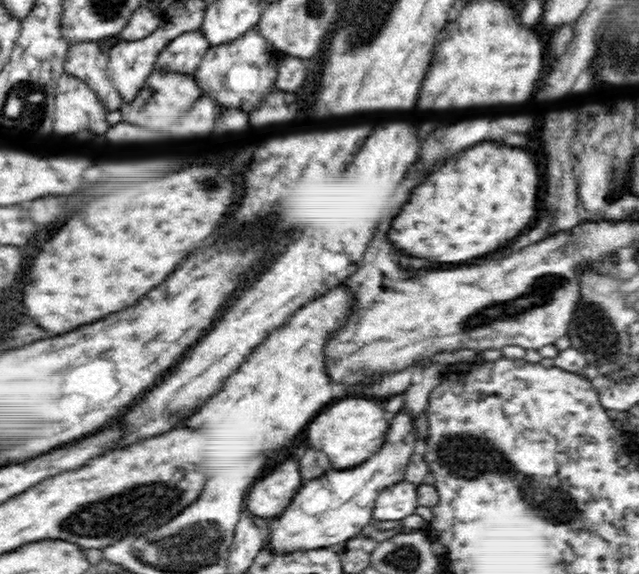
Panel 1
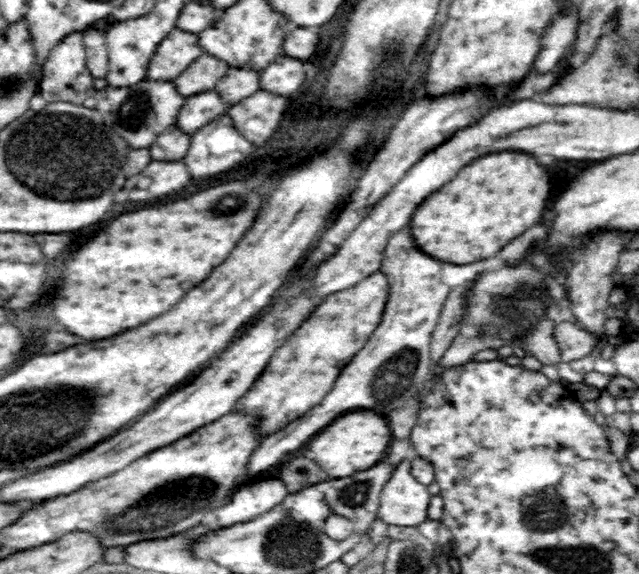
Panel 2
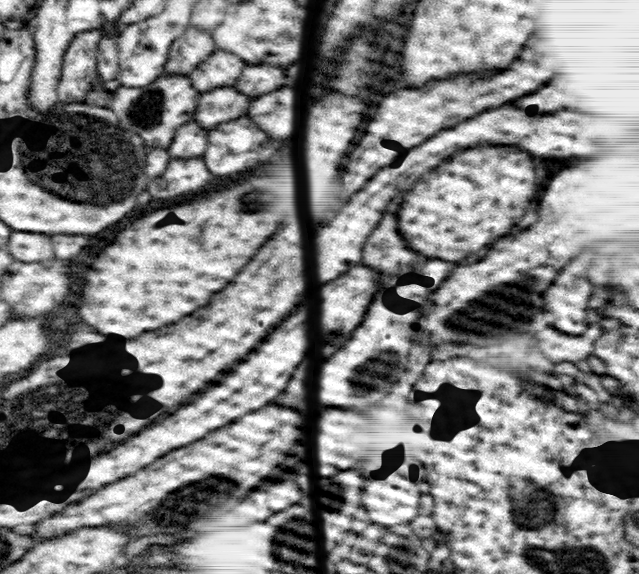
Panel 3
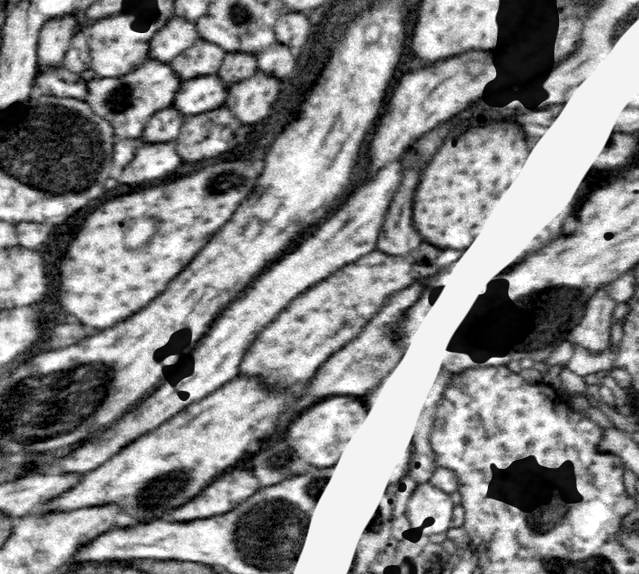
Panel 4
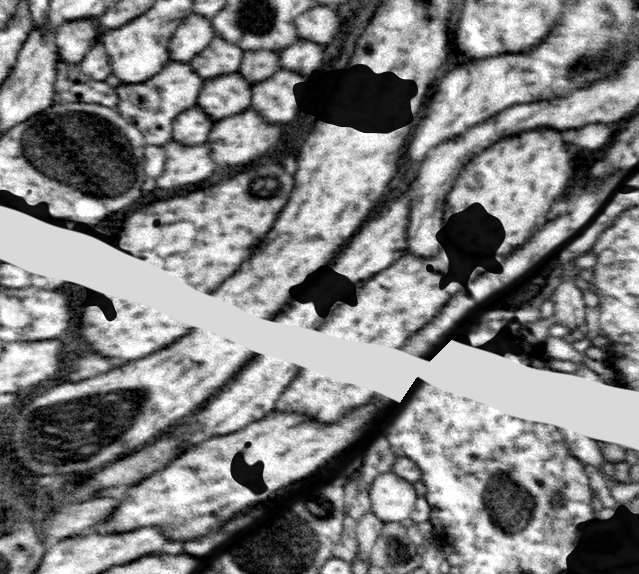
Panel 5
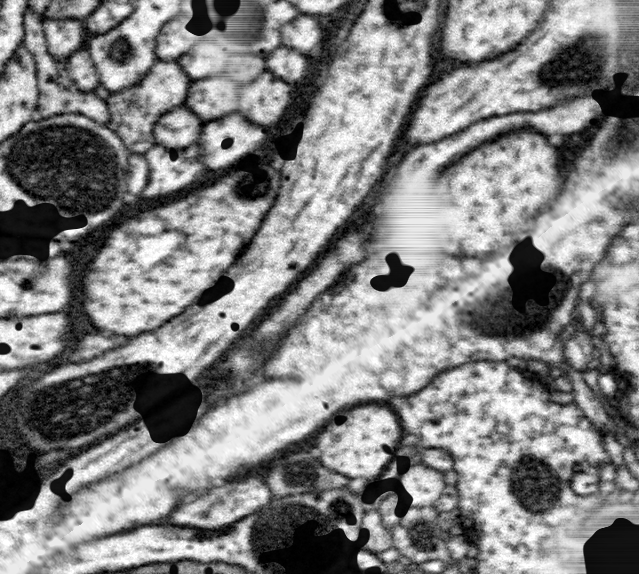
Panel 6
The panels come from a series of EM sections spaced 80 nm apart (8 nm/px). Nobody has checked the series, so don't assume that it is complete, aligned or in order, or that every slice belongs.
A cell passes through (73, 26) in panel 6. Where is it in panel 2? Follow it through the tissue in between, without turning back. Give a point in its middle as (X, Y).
(65, 78)

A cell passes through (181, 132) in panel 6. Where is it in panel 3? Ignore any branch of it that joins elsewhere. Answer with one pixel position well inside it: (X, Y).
(191, 141)

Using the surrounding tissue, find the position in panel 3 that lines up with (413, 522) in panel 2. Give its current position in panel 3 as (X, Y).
(400, 521)

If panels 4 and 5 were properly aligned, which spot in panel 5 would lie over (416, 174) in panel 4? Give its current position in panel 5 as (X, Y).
(444, 184)

